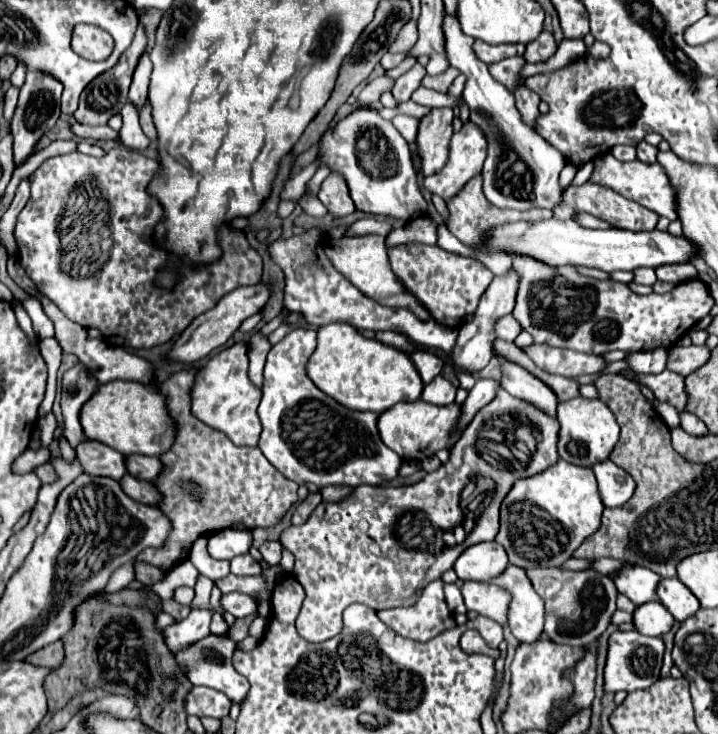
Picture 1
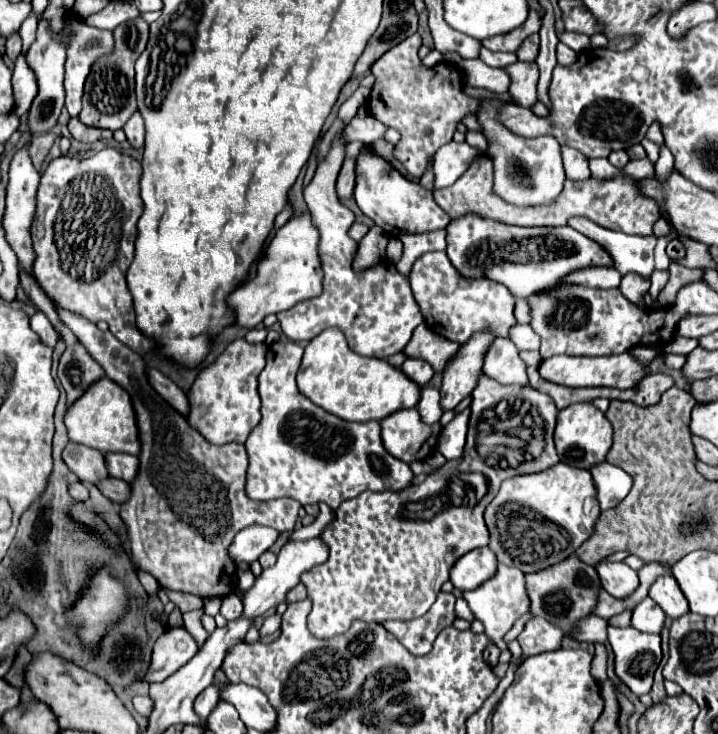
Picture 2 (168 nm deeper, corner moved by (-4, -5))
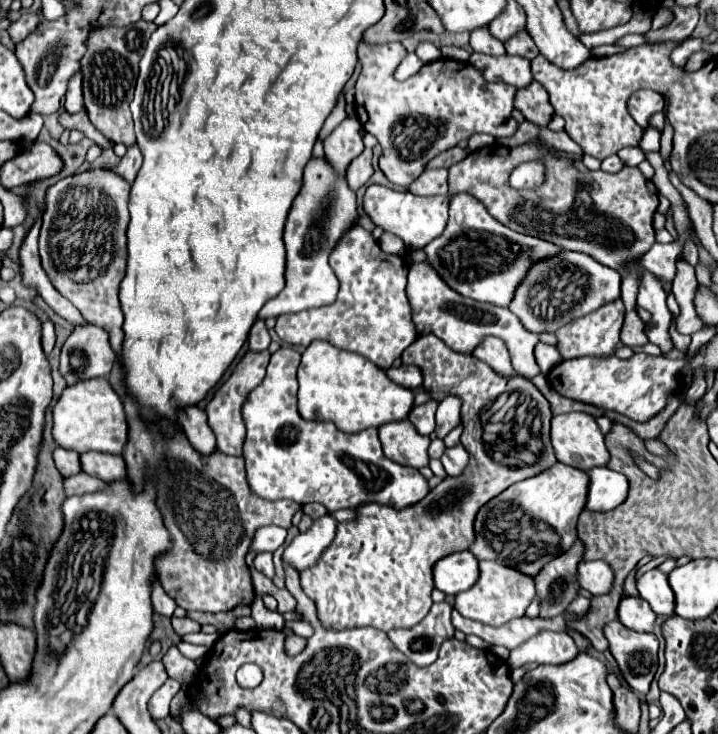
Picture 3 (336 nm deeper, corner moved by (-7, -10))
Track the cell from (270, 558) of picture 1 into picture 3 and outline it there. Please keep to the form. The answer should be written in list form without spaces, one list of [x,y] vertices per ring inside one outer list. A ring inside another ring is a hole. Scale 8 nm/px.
[[[271,552],[257,554],[257,556],[255,556],[255,568],[257,568],[259,572],[263,572],[267,578],[273,578],[273,574],[275,574],[275,568],[273,568],[273,554],[271,554]]]

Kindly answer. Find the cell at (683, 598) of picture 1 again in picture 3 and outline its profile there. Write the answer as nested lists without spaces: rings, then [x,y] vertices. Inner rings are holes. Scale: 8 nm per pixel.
[[[649,570],[637,580],[637,590],[643,600],[651,604],[657,614],[675,614],[675,594],[667,582],[667,574],[661,570]]]

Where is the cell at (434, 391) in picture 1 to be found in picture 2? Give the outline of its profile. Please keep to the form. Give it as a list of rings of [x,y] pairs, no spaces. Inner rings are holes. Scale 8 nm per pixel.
[[[424,387],[420,401],[418,401],[418,413],[422,417],[422,421],[426,421],[426,425],[434,425],[440,421],[442,417],[442,409],[440,409],[440,393],[434,387]]]

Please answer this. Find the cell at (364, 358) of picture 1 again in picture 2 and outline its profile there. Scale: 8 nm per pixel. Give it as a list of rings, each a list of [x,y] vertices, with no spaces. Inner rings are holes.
[[[334,327],[322,331],[306,345],[296,381],[300,393],[314,405],[344,421],[380,421],[398,409],[416,407],[420,401],[420,387],[414,381],[404,377],[404,373],[388,361],[354,353],[346,343],[344,333]]]

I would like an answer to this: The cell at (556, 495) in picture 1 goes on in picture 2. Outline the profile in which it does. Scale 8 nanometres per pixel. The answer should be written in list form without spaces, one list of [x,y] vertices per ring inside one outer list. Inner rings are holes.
[[[556,463],[546,471],[532,473],[532,475],[518,475],[502,483],[498,495],[494,497],[494,501],[490,501],[484,513],[484,521],[490,531],[488,547],[498,557],[498,563],[516,567],[522,573],[542,571],[574,555],[574,551],[586,541],[586,537],[592,535],[598,515],[600,515],[600,507],[596,501],[596,487],[594,487],[592,475],[586,469],[570,467],[566,463]]]

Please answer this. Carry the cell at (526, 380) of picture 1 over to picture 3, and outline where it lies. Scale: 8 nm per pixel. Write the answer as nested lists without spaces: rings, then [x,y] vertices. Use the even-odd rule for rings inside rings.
[[[485,338],[485,342],[481,342],[481,346],[477,346],[477,350],[473,350],[473,356],[479,358],[481,362],[489,364],[497,374],[503,374],[507,378],[515,376],[509,350],[499,338]]]

